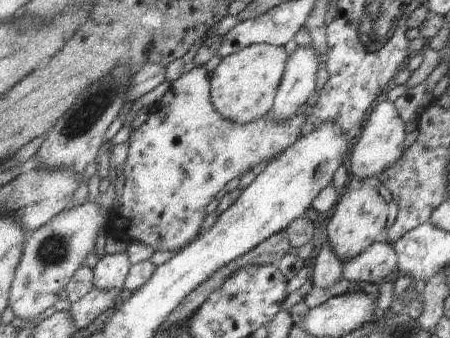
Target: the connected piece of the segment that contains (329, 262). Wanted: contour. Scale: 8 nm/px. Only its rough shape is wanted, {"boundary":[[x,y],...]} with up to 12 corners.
{"boundary":[[324,236],[312,283],[332,289],[344,279],[343,261]]}

